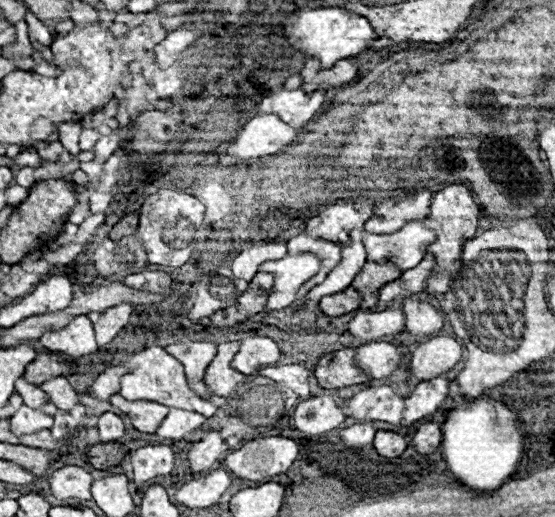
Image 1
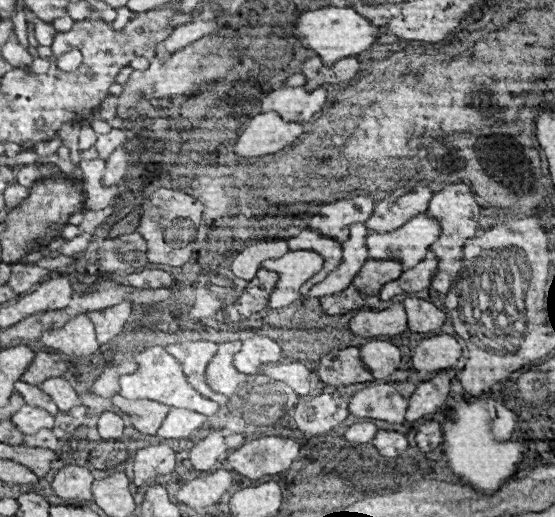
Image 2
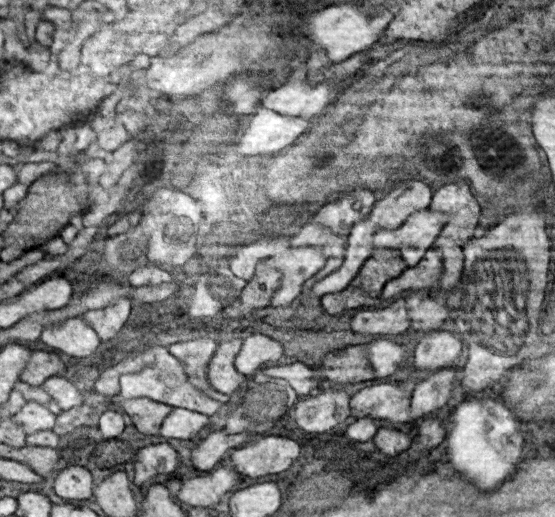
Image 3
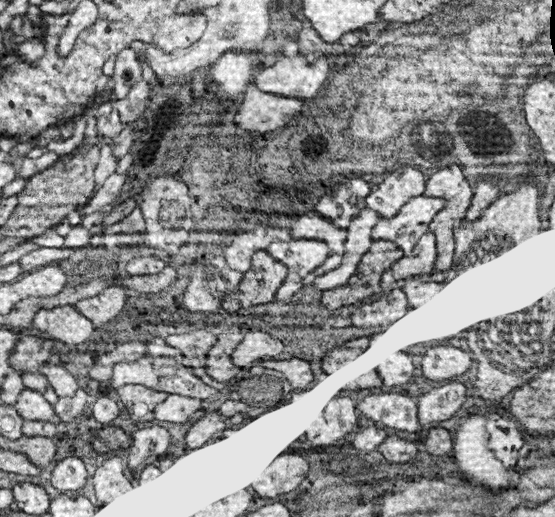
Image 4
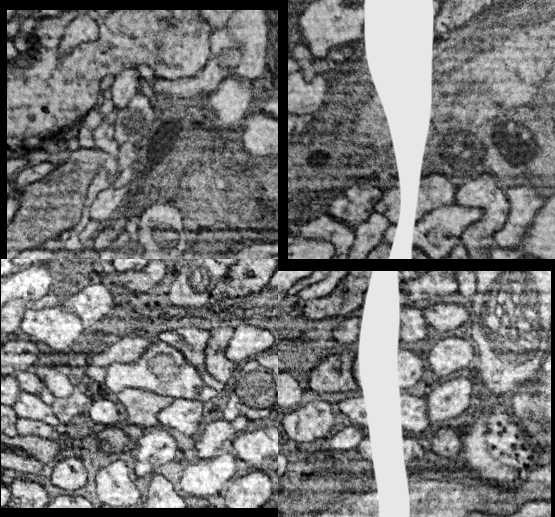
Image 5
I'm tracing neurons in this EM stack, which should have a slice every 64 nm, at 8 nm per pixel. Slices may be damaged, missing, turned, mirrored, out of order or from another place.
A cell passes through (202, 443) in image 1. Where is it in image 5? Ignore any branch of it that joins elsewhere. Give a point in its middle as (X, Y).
(215, 434)

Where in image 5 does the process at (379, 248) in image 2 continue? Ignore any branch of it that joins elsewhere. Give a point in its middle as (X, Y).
(441, 231)

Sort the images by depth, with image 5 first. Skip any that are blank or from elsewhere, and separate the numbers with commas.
5, 4, 3, 2, 1

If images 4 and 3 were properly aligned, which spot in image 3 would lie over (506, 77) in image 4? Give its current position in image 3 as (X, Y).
(511, 87)

